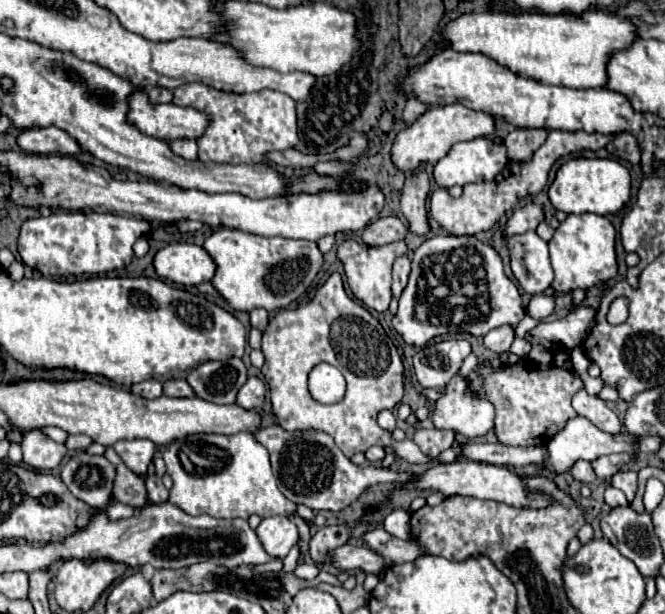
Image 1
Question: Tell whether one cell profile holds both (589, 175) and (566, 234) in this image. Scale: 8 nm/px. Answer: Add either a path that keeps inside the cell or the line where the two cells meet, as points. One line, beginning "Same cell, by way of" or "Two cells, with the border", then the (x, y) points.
Two cells, with the border (569, 215), (594, 213), (600, 214), (600, 216), (610, 217)

